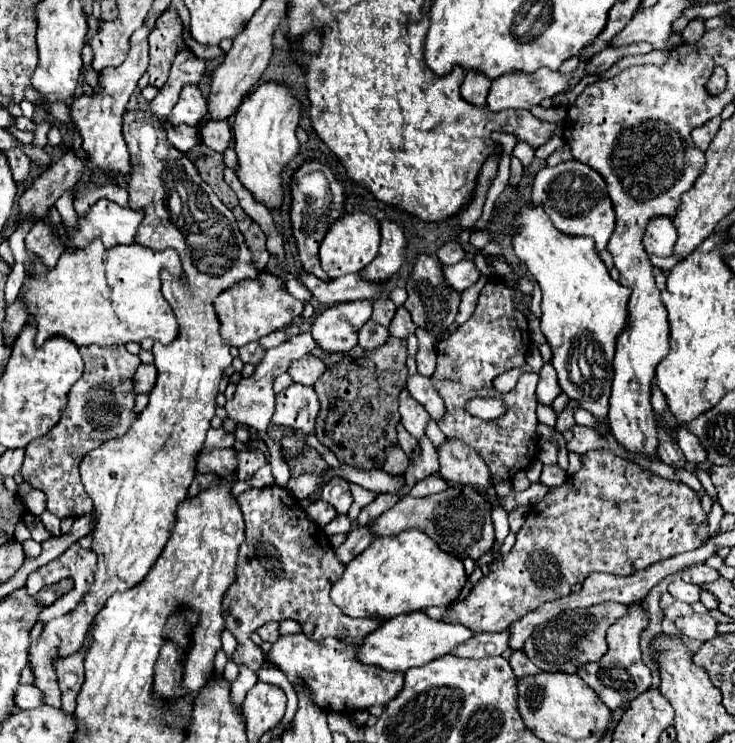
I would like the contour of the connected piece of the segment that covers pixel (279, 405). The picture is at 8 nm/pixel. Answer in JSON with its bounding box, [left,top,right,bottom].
[270,384,320,432]

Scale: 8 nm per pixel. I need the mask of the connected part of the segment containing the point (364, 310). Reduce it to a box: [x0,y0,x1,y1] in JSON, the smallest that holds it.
[312,300,374,352]

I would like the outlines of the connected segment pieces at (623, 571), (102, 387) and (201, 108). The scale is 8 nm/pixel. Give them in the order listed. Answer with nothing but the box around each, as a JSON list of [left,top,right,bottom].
[[444,450,706,634],[20,346,140,518],[168,86,208,128]]

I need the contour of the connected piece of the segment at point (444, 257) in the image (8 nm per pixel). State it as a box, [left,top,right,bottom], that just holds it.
[438,242,466,264]

